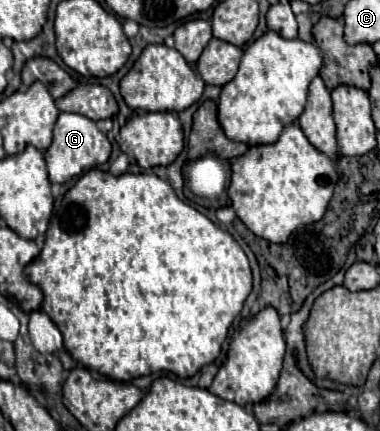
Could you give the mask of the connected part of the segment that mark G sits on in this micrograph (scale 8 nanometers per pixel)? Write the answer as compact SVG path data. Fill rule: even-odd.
M60 112L56 126L54 126L54 140L48 146L48 150L44 152L50 182L64 184L64 182L72 180L74 176L80 176L86 170L90 170L98 164L104 164L108 160L108 156L110 156L110 142L106 138L106 134L102 134L98 130L94 120L90 120L82 114L74 114L74 112Z

